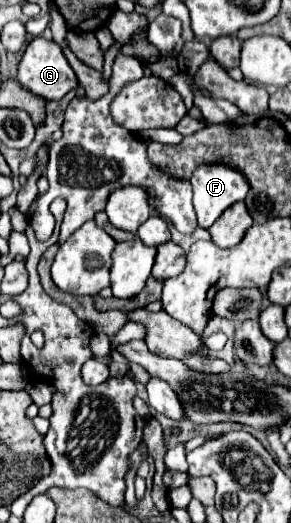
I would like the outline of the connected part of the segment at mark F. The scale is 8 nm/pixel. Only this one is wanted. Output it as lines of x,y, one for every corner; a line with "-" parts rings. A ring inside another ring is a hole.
222,164
196,168
190,182
200,228
210,228
228,206
244,200
248,194
246,178
242,178
238,170
230,170

